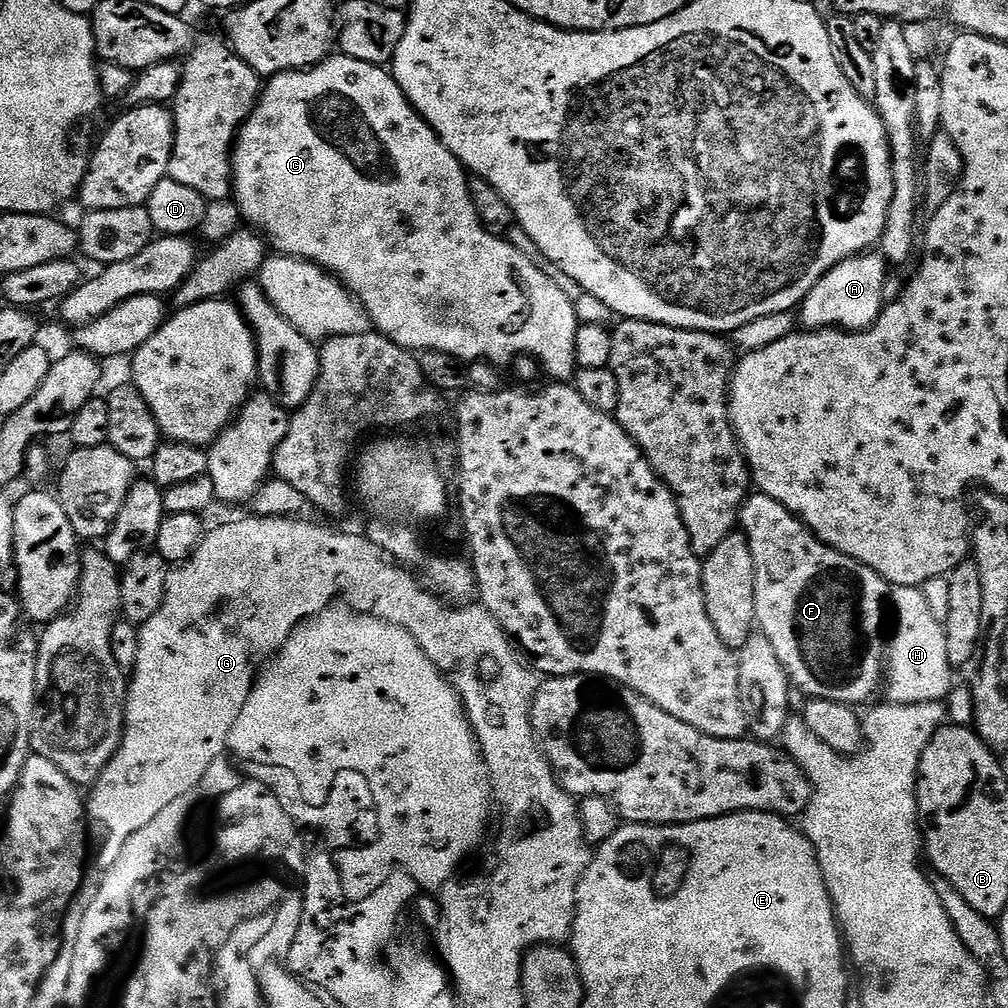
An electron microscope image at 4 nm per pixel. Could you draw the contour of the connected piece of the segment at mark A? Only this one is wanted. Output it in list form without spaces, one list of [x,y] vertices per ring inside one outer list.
[[[869,250],[859,256],[851,256],[838,266],[834,266],[806,294],[806,298],[798,305],[798,324],[801,329],[815,330],[818,328],[838,328],[845,332],[863,332],[869,328],[881,312],[884,311],[886,297],[884,287],[888,284],[890,265],[879,251]]]

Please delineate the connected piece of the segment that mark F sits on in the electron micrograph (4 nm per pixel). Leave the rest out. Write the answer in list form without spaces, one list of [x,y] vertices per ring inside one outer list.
[[[763,494],[749,495],[744,501],[740,511],[739,527],[746,539],[750,542],[750,554],[754,554],[754,606],[756,607],[756,622],[759,635],[764,636],[774,646],[774,654],[778,654],[778,662],[782,662],[784,673],[788,675],[791,687],[805,692],[805,697],[813,700],[829,700],[842,702],[853,706],[861,706],[876,691],[881,691],[886,680],[886,636],[884,640],[884,599],[889,599],[890,586],[870,566],[842,554],[831,548],[829,544],[822,543],[786,506],[774,502],[774,498]]]

